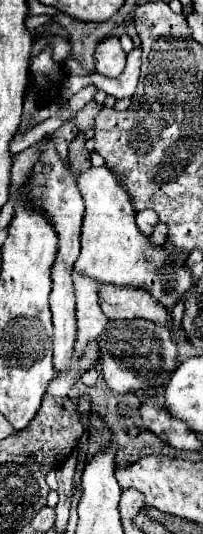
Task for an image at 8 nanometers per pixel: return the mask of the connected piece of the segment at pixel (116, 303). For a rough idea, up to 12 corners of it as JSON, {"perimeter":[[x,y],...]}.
{"perimeter":[[102,284],[108,320],[146,318],[168,324],[164,308],[138,288]]}

